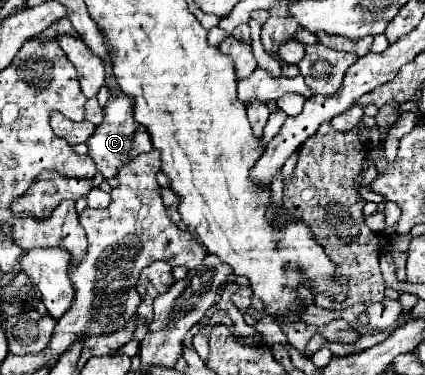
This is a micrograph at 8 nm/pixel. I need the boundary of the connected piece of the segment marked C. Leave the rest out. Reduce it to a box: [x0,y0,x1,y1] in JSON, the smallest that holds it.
[86,95,152,179]

